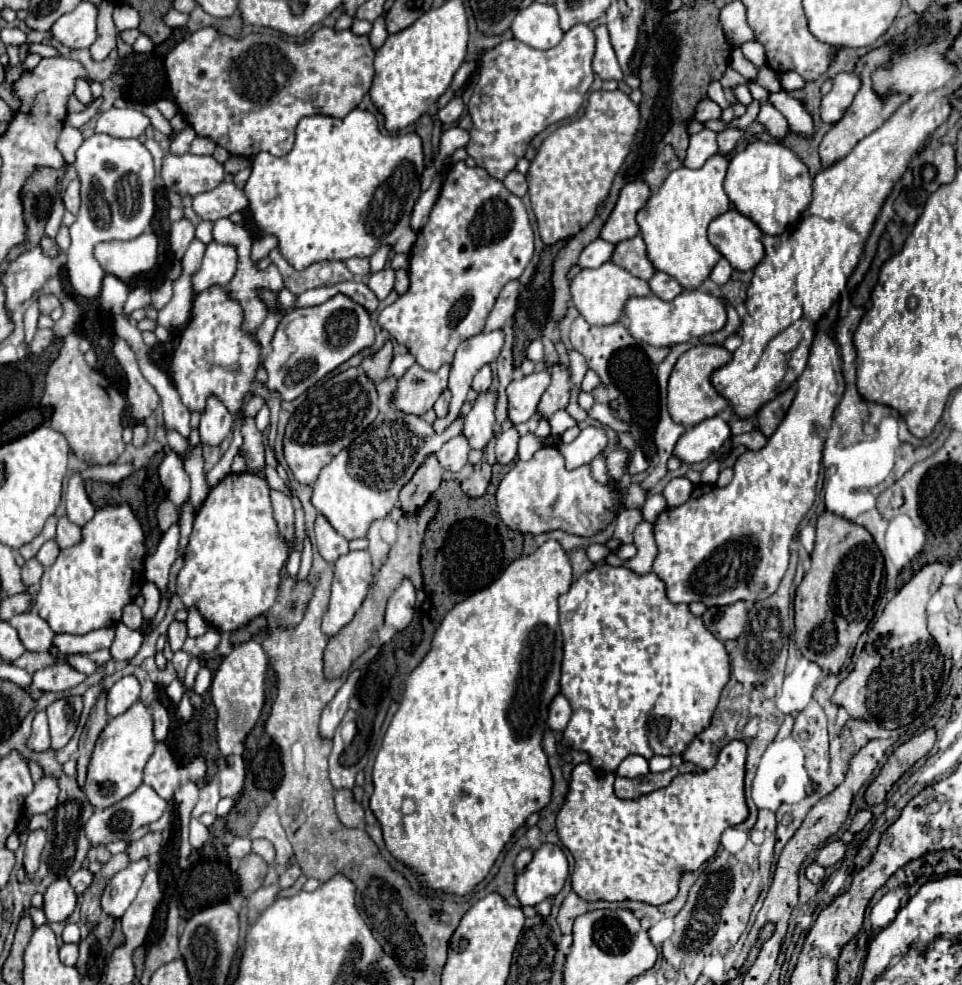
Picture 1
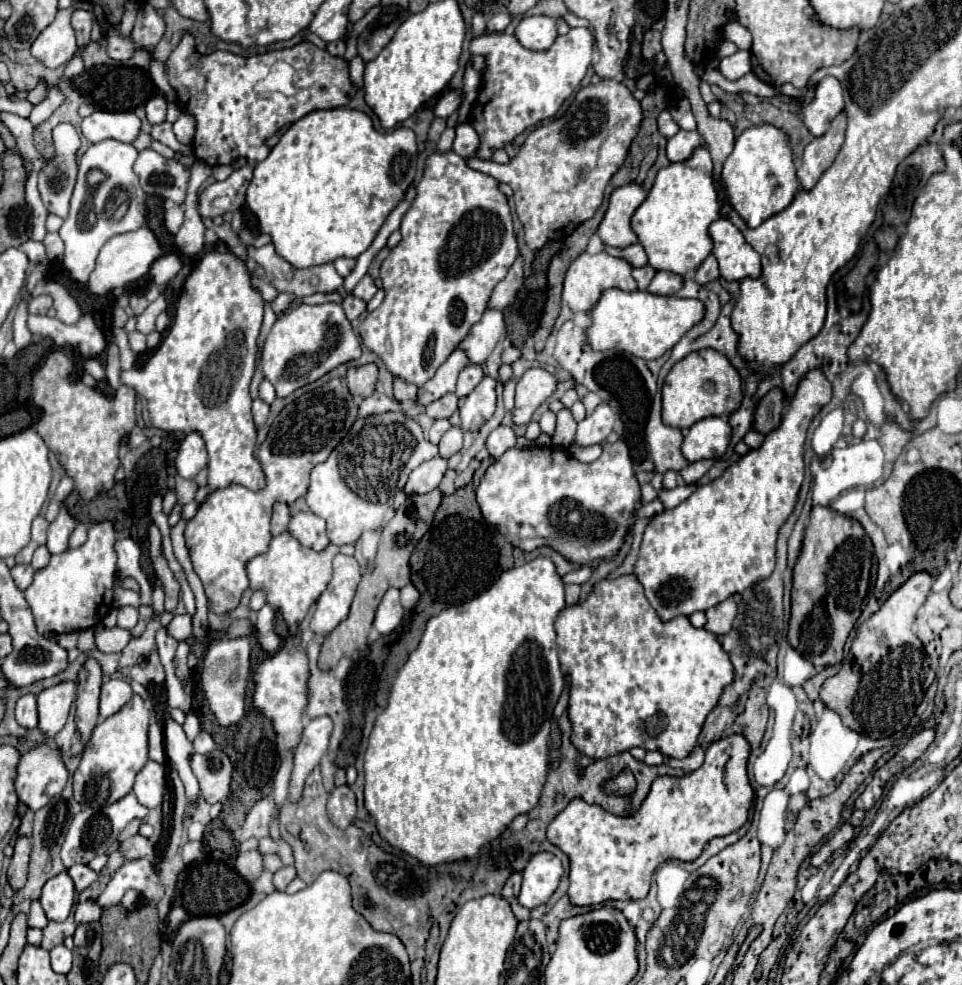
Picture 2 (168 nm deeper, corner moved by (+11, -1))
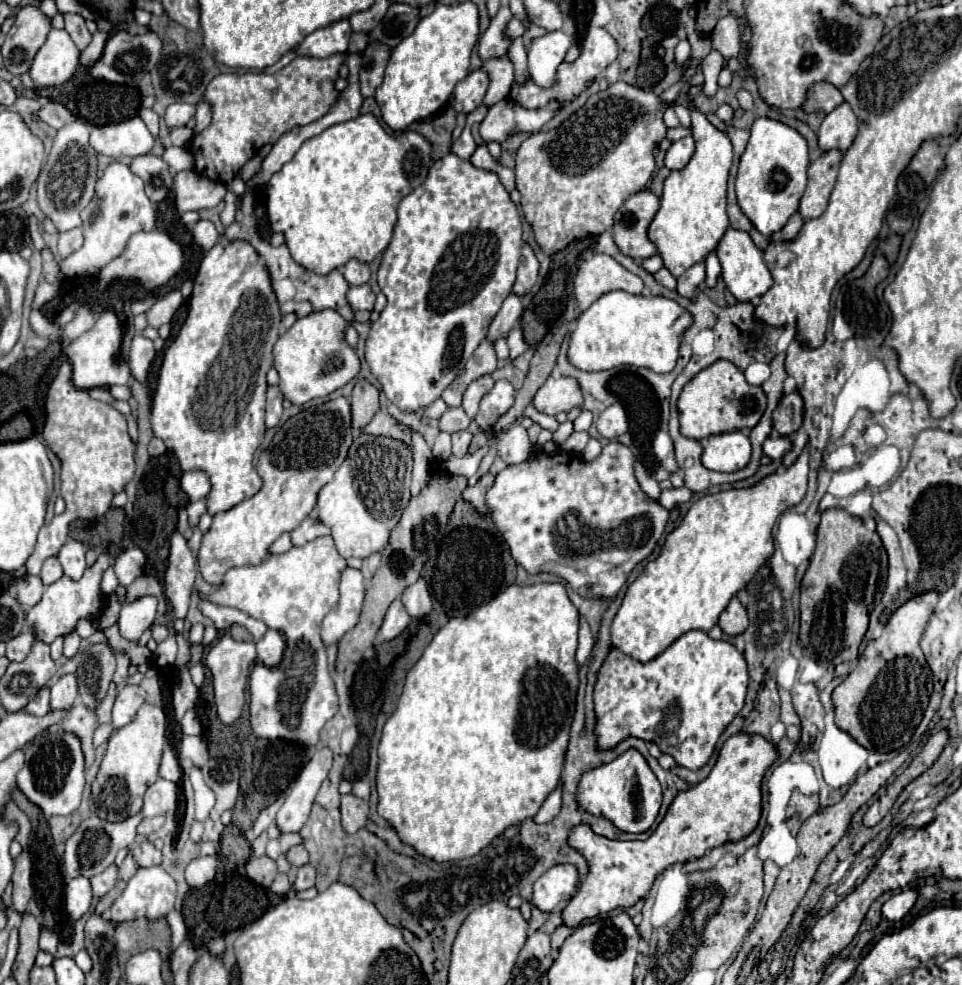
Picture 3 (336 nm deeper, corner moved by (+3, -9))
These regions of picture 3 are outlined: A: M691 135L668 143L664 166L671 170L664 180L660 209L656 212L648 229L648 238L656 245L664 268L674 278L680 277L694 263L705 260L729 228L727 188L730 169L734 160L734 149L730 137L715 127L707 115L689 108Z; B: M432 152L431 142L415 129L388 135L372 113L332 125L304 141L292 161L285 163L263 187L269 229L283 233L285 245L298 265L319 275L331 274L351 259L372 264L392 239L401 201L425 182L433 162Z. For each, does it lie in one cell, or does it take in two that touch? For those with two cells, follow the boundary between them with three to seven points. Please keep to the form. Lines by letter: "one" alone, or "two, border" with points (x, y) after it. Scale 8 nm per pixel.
A: two, border (691, 134), (694, 141), (693, 152), (682, 168), (671, 171)
B: one

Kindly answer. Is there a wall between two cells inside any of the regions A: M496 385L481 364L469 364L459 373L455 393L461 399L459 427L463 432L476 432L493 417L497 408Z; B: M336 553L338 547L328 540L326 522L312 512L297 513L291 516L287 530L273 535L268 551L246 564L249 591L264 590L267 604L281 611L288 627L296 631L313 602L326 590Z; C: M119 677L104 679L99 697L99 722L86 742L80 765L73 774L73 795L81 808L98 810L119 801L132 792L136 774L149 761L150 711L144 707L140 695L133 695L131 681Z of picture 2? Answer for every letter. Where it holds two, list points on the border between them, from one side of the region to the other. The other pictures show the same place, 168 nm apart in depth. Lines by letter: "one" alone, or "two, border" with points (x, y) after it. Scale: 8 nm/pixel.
A: two, border (485, 374), (474, 388), (461, 399)
B: two, border (286, 530), (305, 547), (313, 550), (322, 551), (330, 543)
C: two, border (133, 695), (118, 710), (99, 722)

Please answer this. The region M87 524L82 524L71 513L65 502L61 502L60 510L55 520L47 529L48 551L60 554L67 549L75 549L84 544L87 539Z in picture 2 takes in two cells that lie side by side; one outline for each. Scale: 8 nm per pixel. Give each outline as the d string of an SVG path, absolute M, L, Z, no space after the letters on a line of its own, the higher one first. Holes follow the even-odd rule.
M61 502L58 515L47 529L47 543L45 545L48 546L48 551L51 554L60 554L69 549L70 535L79 523L74 513L67 509L65 502Z
M79 523L77 527L72 531L69 538L69 548L75 549L80 547L80 545L84 544L87 539L87 524Z

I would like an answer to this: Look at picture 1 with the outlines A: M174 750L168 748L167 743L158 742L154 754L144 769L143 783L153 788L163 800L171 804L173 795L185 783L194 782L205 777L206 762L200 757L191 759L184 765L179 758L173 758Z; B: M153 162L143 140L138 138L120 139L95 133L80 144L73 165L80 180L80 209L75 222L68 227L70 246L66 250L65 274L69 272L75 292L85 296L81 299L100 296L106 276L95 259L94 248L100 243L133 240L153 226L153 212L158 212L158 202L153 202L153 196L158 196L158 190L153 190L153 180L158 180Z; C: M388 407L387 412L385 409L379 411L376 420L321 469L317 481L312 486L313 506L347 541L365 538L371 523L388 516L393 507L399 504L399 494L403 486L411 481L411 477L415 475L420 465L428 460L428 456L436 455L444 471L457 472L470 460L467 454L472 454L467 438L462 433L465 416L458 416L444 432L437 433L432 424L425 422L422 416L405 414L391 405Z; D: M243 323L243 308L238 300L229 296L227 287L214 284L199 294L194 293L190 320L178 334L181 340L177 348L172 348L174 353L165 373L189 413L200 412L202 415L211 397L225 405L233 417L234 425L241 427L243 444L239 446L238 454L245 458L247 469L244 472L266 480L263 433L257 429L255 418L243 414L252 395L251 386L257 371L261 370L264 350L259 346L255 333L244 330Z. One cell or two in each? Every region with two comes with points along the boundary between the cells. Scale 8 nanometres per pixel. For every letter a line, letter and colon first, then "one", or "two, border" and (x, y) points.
A: one
B: one
C: two, border (461, 433), (451, 437), (436, 454)
D: one

